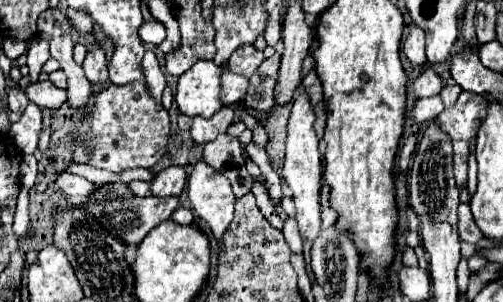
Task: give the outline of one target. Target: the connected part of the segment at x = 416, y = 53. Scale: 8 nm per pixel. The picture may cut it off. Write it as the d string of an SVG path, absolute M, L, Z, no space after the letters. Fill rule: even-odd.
M413 26L409 36L403 42L403 52L413 64L425 64L425 32L419 26Z

